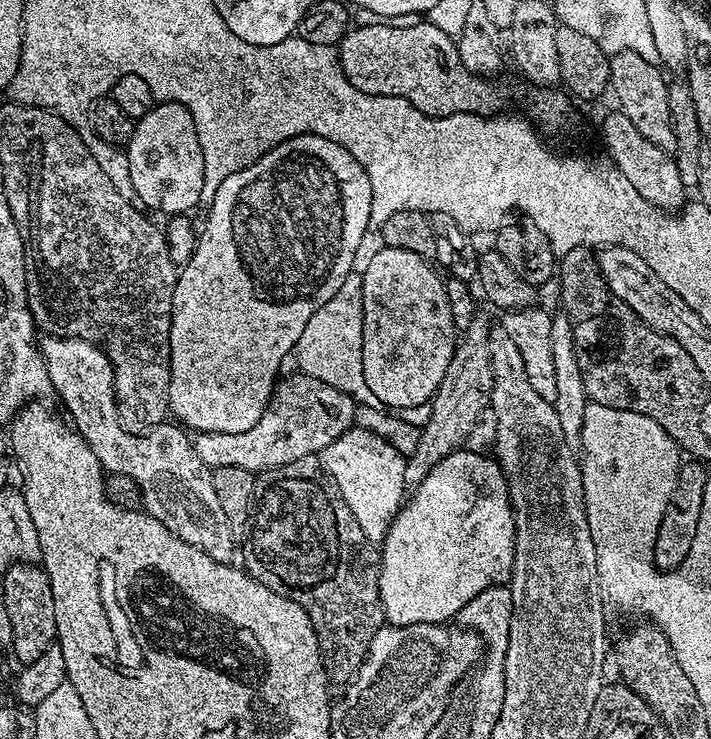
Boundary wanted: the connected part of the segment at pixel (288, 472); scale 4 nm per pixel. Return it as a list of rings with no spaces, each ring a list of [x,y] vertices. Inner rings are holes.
[[[319,455],[298,458],[298,462],[257,475],[254,527],[251,532],[252,549],[242,561],[248,575],[262,582],[262,586],[274,590],[274,594],[282,594],[282,598],[290,598],[290,602],[298,602],[298,606],[306,610],[316,631],[329,685],[351,684],[356,671],[368,657],[374,634],[378,634],[378,630],[386,624],[380,601],[380,553],[377,545],[364,539],[358,518],[350,514],[346,498],[342,498],[340,487],[324,471]]]

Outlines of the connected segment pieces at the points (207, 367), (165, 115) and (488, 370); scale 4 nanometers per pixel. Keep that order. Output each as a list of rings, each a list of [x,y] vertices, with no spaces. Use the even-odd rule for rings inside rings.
[[[295,136],[286,142],[282,142],[278,146],[274,146],[274,150],[270,150],[262,158],[258,158],[258,162],[246,166],[246,170],[238,170],[238,174],[230,174],[230,178],[226,178],[226,182],[222,182],[222,186],[218,186],[211,193],[211,196],[212,205],[208,208],[208,217],[204,220],[204,229],[202,227],[199,229],[194,254],[179,269],[176,285],[174,286],[172,321],[170,322],[170,390],[168,391],[168,411],[185,429],[191,430],[193,433],[217,432],[218,434],[242,434],[246,430],[250,430],[250,426],[254,426],[254,422],[258,422],[258,418],[262,418],[262,414],[268,409],[268,401],[272,398],[272,389],[276,387],[278,377],[281,375],[280,367],[283,366],[284,359],[287,356],[289,359],[290,353],[295,349],[298,338],[306,326],[306,322],[310,322],[310,318],[315,312],[323,304],[330,302],[330,298],[334,298],[334,294],[338,294],[338,290],[346,282],[346,278],[353,275],[354,268],[352,268],[352,263],[356,260],[356,251],[359,250],[360,243],[364,240],[364,235],[369,235],[370,232],[368,223],[370,222],[372,191],[370,190],[370,178],[366,174],[366,170],[362,170],[362,162],[358,162],[358,158],[354,158],[354,154],[350,154],[350,150],[338,146],[338,142],[330,142],[330,138],[322,138],[321,136]]]
[[[153,103],[149,112],[135,121],[127,148],[128,180],[136,191],[135,199],[145,209],[165,212],[165,217],[171,218],[191,213],[191,208],[206,196],[202,146],[198,146],[198,130],[186,106]]]
[[[484,314],[477,315],[474,322],[470,322],[468,331],[463,333],[462,339],[456,345],[456,352],[450,358],[450,366],[446,366],[446,374],[438,386],[436,395],[430,401],[432,413],[430,418],[420,429],[420,445],[414,455],[407,457],[406,485],[415,490],[452,452],[461,447],[464,439],[472,436],[472,430],[481,420],[484,413],[489,411],[494,386],[494,370],[490,362],[490,323]]]

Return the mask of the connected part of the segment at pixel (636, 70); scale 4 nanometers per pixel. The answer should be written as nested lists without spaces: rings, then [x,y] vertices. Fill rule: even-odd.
[[[634,50],[617,52],[610,59],[610,92],[616,95],[619,111],[630,118],[635,129],[648,138],[655,146],[667,150],[675,149],[676,135],[672,129],[672,115],[668,104],[669,81],[664,81],[665,73],[656,64],[646,62]]]

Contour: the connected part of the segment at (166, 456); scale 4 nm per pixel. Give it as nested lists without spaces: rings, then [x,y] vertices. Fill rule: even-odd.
[[[48,334],[39,341],[38,347],[46,362],[46,370],[50,374],[55,395],[58,394],[64,399],[71,423],[79,432],[80,437],[88,443],[90,450],[94,450],[105,473],[130,474],[130,478],[134,478],[134,482],[138,482],[142,490],[143,511],[158,518],[158,522],[162,522],[166,530],[182,538],[182,542],[190,542],[190,546],[198,546],[198,550],[210,554],[210,558],[214,558],[217,564],[233,563],[232,551],[236,548],[236,540],[232,537],[235,536],[234,529],[230,526],[230,522],[226,522],[226,513],[222,511],[222,506],[218,502],[218,494],[214,494],[212,469],[206,466],[206,462],[202,462],[202,458],[198,458],[189,433],[176,422],[165,422],[157,428],[150,429],[149,432],[138,433],[125,430],[123,424],[120,423],[119,414],[116,413],[114,370],[106,354],[96,344],[73,336]]]

